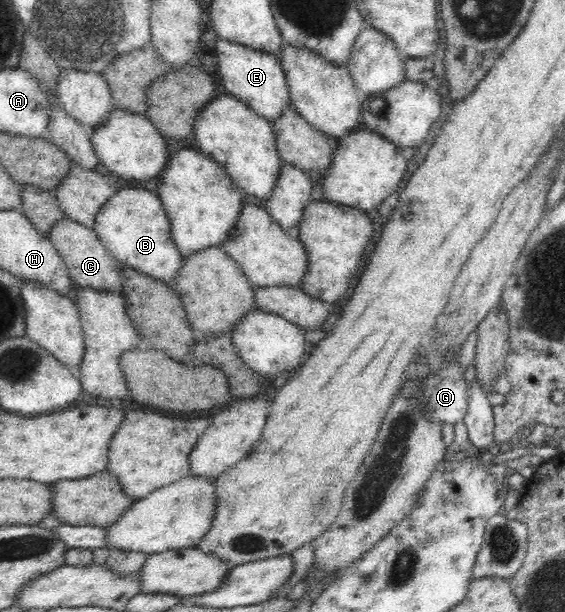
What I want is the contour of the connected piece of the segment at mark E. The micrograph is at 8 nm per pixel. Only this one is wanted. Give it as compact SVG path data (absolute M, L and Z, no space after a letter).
M220 37L215 45L219 61L218 71L223 77L221 83L225 87L224 93L239 99L250 107L251 111L269 122L277 120L282 112L291 108L286 74L278 55L247 48Z

